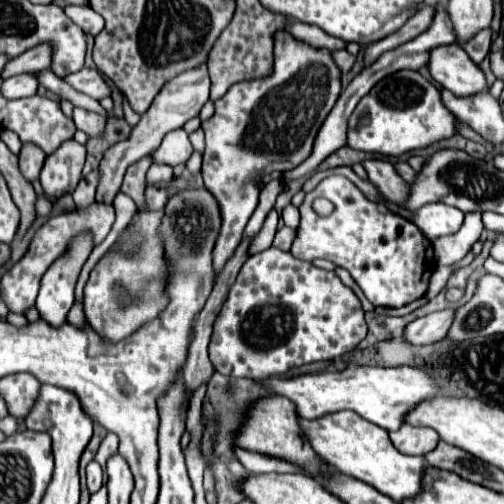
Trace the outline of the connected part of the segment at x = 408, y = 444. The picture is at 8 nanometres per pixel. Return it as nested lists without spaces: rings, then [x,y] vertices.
[[[409,423],[401,425],[397,431],[389,433],[393,445],[405,455],[425,455],[435,449],[439,435],[429,427],[413,427]]]

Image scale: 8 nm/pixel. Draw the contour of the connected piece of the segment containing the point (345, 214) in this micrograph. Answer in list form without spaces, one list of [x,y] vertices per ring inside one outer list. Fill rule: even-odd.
[[[327,177],[311,193],[305,195],[301,223],[297,227],[291,255],[301,261],[327,259],[351,273],[365,297],[377,307],[403,307],[421,299],[427,291],[433,273],[433,245],[405,217],[389,211],[385,205],[375,205],[349,183],[347,177]],[[325,197],[335,205],[331,215],[317,215],[313,201]]]

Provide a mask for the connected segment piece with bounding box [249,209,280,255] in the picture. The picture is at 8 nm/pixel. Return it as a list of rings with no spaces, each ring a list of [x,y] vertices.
[[[271,209],[271,211],[269,211],[269,215],[267,215],[267,219],[265,219],[263,229],[259,231],[259,235],[257,235],[257,237],[253,239],[253,243],[249,245],[249,255],[255,255],[255,253],[265,251],[265,249],[269,249],[269,247],[271,247],[273,237],[275,237],[275,231],[278,230],[277,225],[279,218],[280,215],[275,211],[275,209]]]

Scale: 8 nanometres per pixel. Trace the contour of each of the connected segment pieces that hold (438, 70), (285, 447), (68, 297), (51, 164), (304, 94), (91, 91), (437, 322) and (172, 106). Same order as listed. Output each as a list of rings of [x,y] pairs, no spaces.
[[[459,43],[435,49],[435,55],[431,55],[429,61],[429,71],[443,89],[457,97],[471,97],[487,91],[485,73],[471,61]]]
[[[271,395],[265,397],[261,401],[257,401],[249,413],[247,423],[243,425],[239,437],[235,439],[235,443],[241,449],[259,453],[259,455],[267,455],[267,457],[277,457],[283,459],[299,469],[303,469],[309,477],[329,477],[331,473],[335,473],[331,469],[331,465],[327,461],[323,461],[311,447],[307,435],[303,433],[301,425],[299,425],[299,413],[297,407],[281,395]]]
[[[77,237],[63,261],[55,261],[41,279],[41,291],[37,297],[37,311],[53,327],[61,327],[67,321],[67,313],[73,307],[73,289],[83,263],[93,249],[91,237]]]
[[[77,141],[63,143],[55,153],[45,159],[41,171],[41,185],[47,195],[61,197],[71,193],[81,179],[81,169],[85,163],[85,145]]]
[[[283,31],[275,37],[273,71],[267,77],[241,81],[215,101],[215,115],[201,123],[205,131],[203,181],[221,209],[221,231],[213,249],[213,271],[221,273],[235,253],[243,229],[253,215],[261,181],[273,171],[289,171],[301,165],[313,149],[313,141],[335,107],[341,93],[339,69],[327,49],[313,49]]]
[[[83,67],[81,71],[77,73],[71,73],[67,77],[63,77],[65,83],[69,83],[75,91],[79,93],[85,93],[85,95],[91,95],[93,99],[103,99],[103,97],[109,97],[109,87],[107,83],[103,81],[103,77],[99,75],[97,69],[87,69]]]
[[[447,309],[447,311],[437,311],[421,319],[415,319],[405,327],[403,339],[409,345],[433,345],[441,341],[447,335],[453,313],[455,313],[453,309]]]
[[[201,63],[201,65],[195,67],[195,69],[183,71],[183,73],[179,73],[175,79],[171,79],[171,81],[167,81],[167,83],[163,85],[163,89],[159,91],[159,95],[155,97],[155,101],[151,103],[149,111],[147,111],[147,113],[141,117],[141,121],[133,127],[129,139],[113,145],[113,147],[105,153],[105,157],[103,157],[101,165],[99,165],[101,183],[99,183],[99,187],[97,187],[97,197],[95,197],[97,203],[113,203],[115,193],[121,189],[123,175],[125,175],[127,167],[133,165],[135,161],[139,161],[141,157],[153,153],[153,151],[161,145],[165,133],[183,127],[189,119],[193,119],[195,115],[199,115],[201,107],[209,101],[209,85],[211,85],[211,81],[209,81],[209,73],[207,73],[207,63]]]

